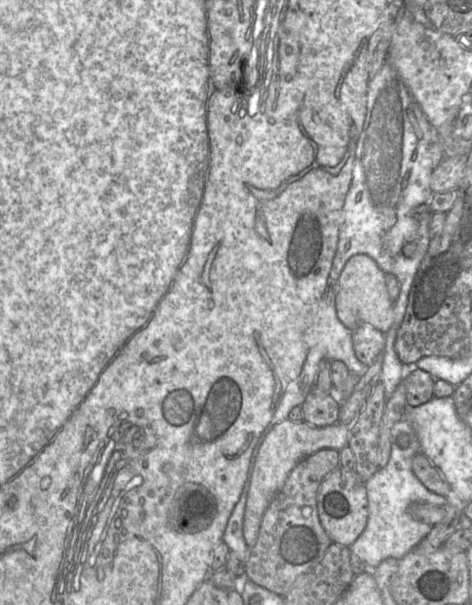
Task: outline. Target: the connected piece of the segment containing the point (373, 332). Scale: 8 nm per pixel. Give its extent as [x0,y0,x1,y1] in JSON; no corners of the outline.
[352,324,386,366]

